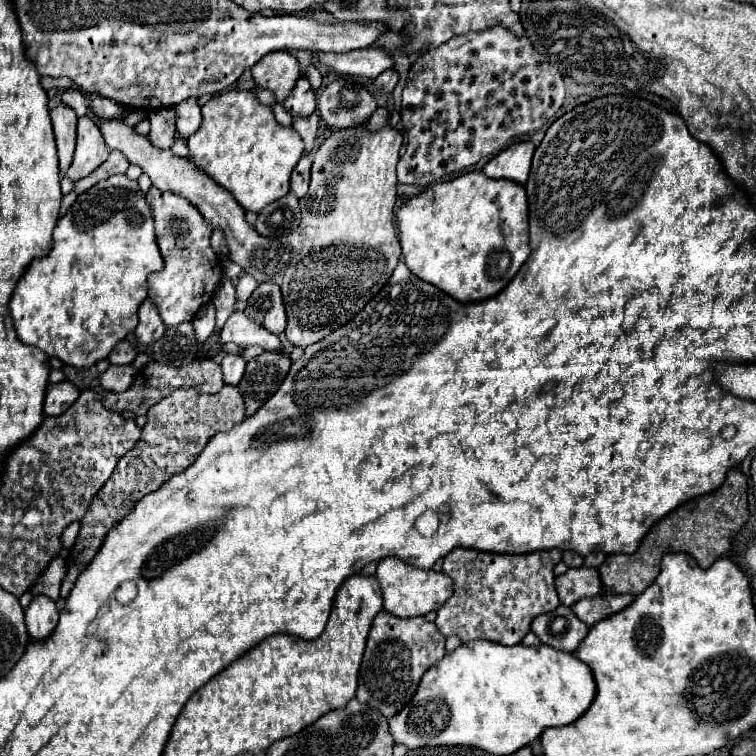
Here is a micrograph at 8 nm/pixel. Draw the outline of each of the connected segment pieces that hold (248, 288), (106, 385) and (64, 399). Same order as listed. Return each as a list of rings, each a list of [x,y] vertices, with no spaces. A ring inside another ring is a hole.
[[[244,274],[244,276],[240,278],[238,286],[236,286],[236,300],[248,300],[256,286],[258,286],[258,282],[252,280],[248,274]]]
[[[110,366],[100,376],[100,386],[108,392],[124,392],[134,380],[134,368],[132,366]]]
[[[58,382],[58,384],[50,384],[46,388],[46,396],[44,396],[44,414],[46,416],[60,416],[64,414],[72,402],[78,398],[78,388],[72,386],[70,382]]]

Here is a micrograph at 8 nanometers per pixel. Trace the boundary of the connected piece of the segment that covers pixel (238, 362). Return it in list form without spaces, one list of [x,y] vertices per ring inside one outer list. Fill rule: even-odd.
[[[226,354],[220,366],[222,366],[222,374],[224,374],[224,384],[236,386],[244,374],[246,362],[238,354]]]

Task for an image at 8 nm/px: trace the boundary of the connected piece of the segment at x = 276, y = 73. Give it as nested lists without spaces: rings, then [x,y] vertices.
[[[270,52],[252,66],[252,78],[256,86],[270,90],[276,102],[284,102],[300,78],[298,60],[288,52]]]

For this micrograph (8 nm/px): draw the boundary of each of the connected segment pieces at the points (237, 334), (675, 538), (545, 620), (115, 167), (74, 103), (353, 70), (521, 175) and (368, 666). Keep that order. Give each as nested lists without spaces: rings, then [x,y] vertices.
[[[234,312],[222,332],[220,332],[220,342],[234,342],[242,348],[246,346],[262,346],[266,352],[278,352],[280,350],[280,338],[276,334],[270,334],[256,322],[252,322],[244,312]]]
[[[732,468],[726,474],[724,484],[704,496],[684,502],[668,516],[658,520],[648,534],[642,538],[638,550],[634,554],[610,554],[598,568],[604,592],[608,594],[634,594],[646,590],[654,582],[660,572],[660,558],[668,552],[684,552],[690,554],[700,568],[712,566],[718,558],[722,558],[730,550],[732,536],[746,524],[748,520],[748,484],[744,474],[738,468]]]
[[[558,606],[554,612],[540,614],[532,620],[530,632],[534,632],[542,644],[562,652],[574,652],[582,638],[588,634],[588,626],[578,620],[568,606]]]
[[[110,152],[110,156],[108,156],[108,160],[96,170],[96,172],[92,172],[92,176],[86,176],[84,180],[78,180],[76,184],[74,184],[74,192],[76,194],[80,194],[80,192],[86,192],[88,188],[92,188],[94,184],[98,184],[100,180],[104,180],[104,178],[108,178],[108,176],[114,176],[114,174],[124,174],[126,170],[128,170],[128,160],[124,158],[124,154],[120,154],[120,152]]]
[[[70,88],[70,90],[66,90],[66,92],[62,94],[62,102],[64,102],[64,104],[68,104],[70,108],[74,108],[78,116],[86,115],[88,102],[86,98],[80,94],[80,90],[76,90],[76,88]]]
[[[366,48],[366,50],[354,50],[346,54],[324,54],[314,52],[314,58],[318,64],[334,70],[342,76],[364,76],[364,78],[376,78],[380,72],[392,68],[392,60],[384,50],[378,48]]]
[[[520,142],[512,144],[506,150],[502,150],[498,156],[494,156],[482,172],[488,178],[506,178],[514,180],[516,184],[524,184],[530,174],[530,162],[534,154],[534,144],[532,142]]]
[[[384,610],[378,612],[366,642],[356,700],[380,710],[384,716],[394,716],[414,696],[422,674],[446,654],[444,640],[426,618],[396,618]]]

